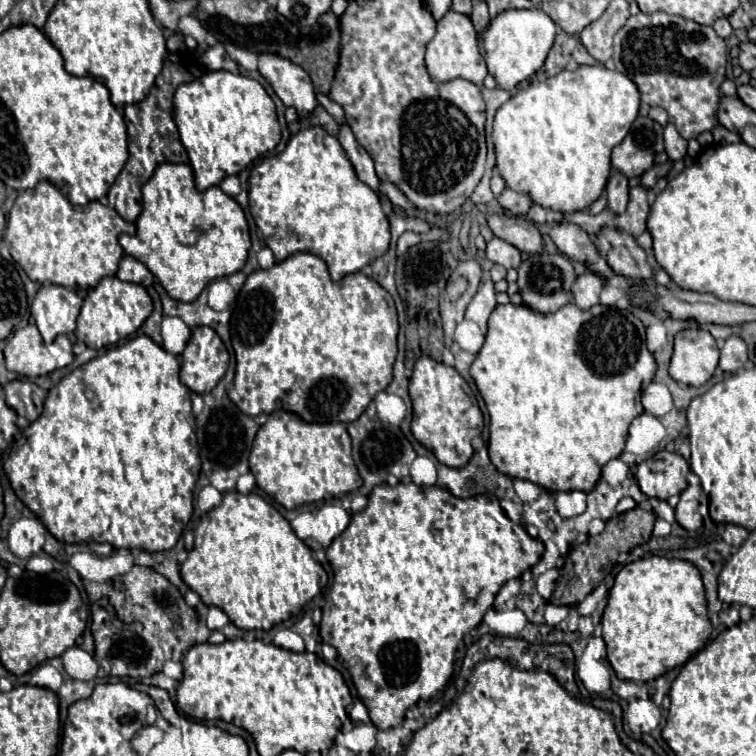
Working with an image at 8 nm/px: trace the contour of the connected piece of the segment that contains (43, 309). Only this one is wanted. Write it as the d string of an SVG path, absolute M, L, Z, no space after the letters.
M42 285L30 307L32 317L46 343L52 343L60 333L72 333L76 329L76 317L80 313L82 299L74 289L62 285Z

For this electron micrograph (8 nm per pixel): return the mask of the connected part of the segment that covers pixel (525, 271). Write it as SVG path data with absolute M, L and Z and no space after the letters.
M536 253L522 261L518 267L518 287L524 305L538 313L550 313L558 311L572 299L572 285L576 281L576 271L572 261L566 255L548 255L548 253Z

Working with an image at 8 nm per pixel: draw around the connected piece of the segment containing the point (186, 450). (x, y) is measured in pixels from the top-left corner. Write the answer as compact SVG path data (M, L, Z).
M138 335L122 345L111 346L104 355L74 369L48 393L48 397L44 401L42 415L24 429L22 439L16 441L14 447L10 449L10 455L4 461L3 469L12 483L16 497L32 513L36 513L36 517L42 519L46 529L58 541L64 541L64 543L92 543L92 541L96 541L96 543L110 543L114 549L142 549L148 553L168 551L176 545L178 537L182 535L182 529L188 525L188 521L192 517L192 493L194 493L194 485L196 485L200 475L196 423L195 417L192 415L190 391L188 391L188 387L184 387L180 383L178 371L180 371L180 363L172 353L164 351L148 335Z

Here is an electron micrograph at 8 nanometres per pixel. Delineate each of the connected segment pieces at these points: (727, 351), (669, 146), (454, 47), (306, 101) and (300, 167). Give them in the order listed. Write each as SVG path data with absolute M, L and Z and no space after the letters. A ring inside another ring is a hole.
M730 335L720 351L720 369L726 373L734 373L740 371L746 361L748 361L748 353L744 339L738 335Z
M672 123L666 125L664 129L664 145L666 145L666 153L672 161L682 159L686 155L686 139L676 131L676 127Z
M448 11L438 21L436 35L426 47L426 59L424 61L426 61L426 69L428 69L430 77L436 83L446 83L452 79L466 79L466 81L472 81L474 85L482 87L482 81L488 75L484 57L480 55L480 49L478 49L478 35L476 35L476 29L472 27L470 17L454 13L454 11Z
M260 55L258 61L258 71L272 85L282 103L296 109L298 119L308 119L318 107L310 75L302 67L288 63L288 59L280 59L278 55Z
M320 125L304 127L286 145L282 153L264 157L250 171L250 213L262 231L264 243L278 261L308 251L326 261L330 277L340 281L344 275L360 271L388 251L388 219L382 211L380 197L356 177L356 171L342 149L340 141L328 135Z

